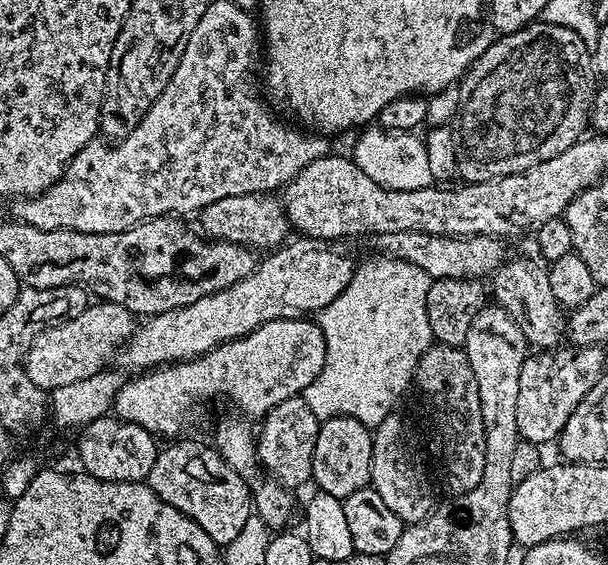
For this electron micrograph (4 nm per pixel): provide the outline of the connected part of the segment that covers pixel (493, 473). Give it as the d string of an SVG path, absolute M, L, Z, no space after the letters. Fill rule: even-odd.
M488 303L479 312L477 319L473 319L473 327L469 329L465 352L473 367L473 375L477 375L477 387L481 395L485 475L481 475L481 483L477 483L477 487L483 489L483 493L507 493L507 473L512 474L513 451L521 442L517 427L518 383L521 378L521 367L529 356L529 344L522 333L517 317L501 304Z

